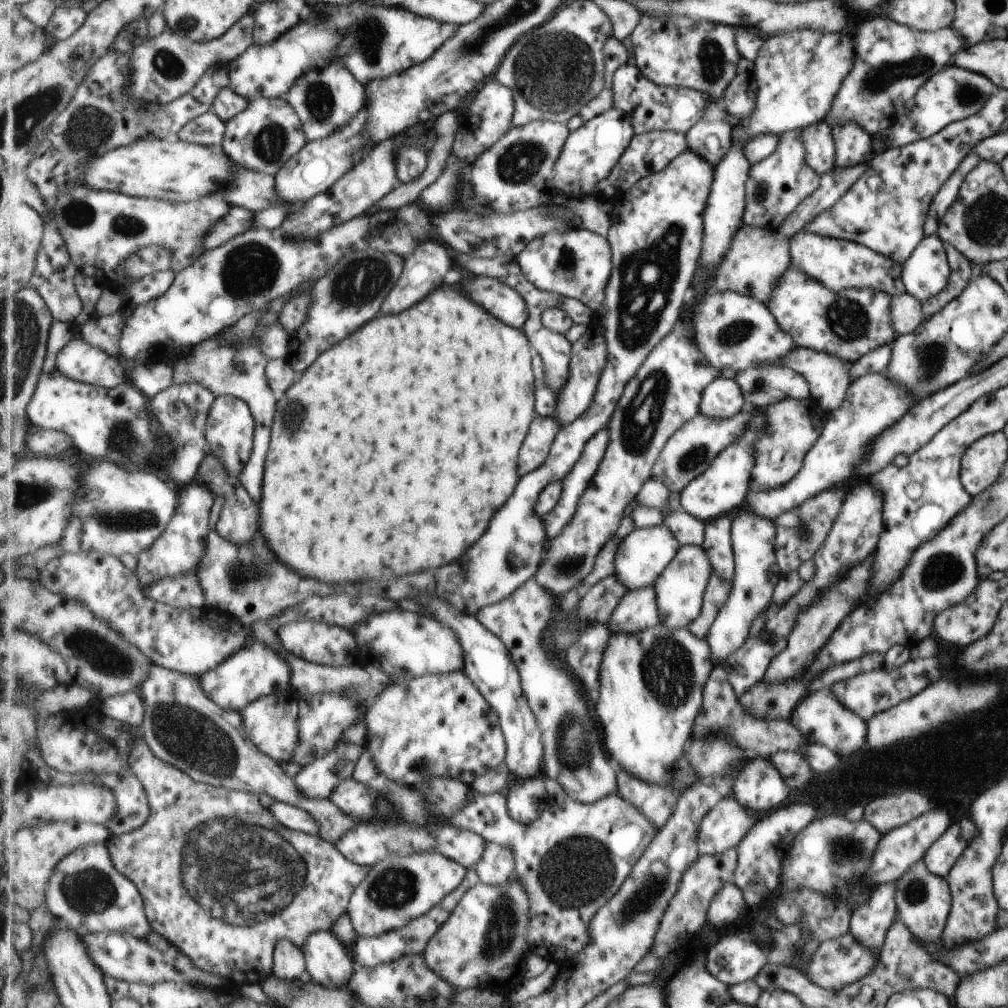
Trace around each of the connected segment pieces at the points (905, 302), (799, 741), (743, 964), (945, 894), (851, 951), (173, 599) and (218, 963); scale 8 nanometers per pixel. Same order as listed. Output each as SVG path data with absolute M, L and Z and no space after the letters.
M910 294L891 298L890 319L897 335L911 332L922 320L921 302Z
M714 666L703 690L702 708L698 715L701 716L701 720L694 721L691 739L707 735L707 732L713 732L713 730L719 730L720 735L731 739L738 747L745 749L754 757L767 757L777 751L801 751L807 744L813 743L808 742L804 734L800 733L788 720L762 721L753 718L742 710L735 698L737 696L722 666Z
M727 935L706 948L707 969L728 986L753 980L766 963L766 952L743 936Z
M922 859L909 866L896 880L895 901L896 918L909 929L915 940L929 944L940 938L951 912L952 895L947 880L929 872Z
M849 932L839 938L820 941L816 950L811 954L811 958L805 962L805 975L813 984L824 989L839 990L842 986L851 984L866 974L876 963L878 952L865 948L857 942Z
M197 573L168 577L143 588L145 594L160 603L182 609L203 608L208 598Z
M128 726L127 730L134 736L131 749L131 766L133 766L133 772L139 776L139 780L141 780L147 791L151 814L141 828L108 838L105 843L112 855L112 861L117 870L129 877L140 889L140 893L144 897L146 915L152 924L153 930L185 953L201 970L212 975L219 975L225 980L232 980L241 986L263 984L273 974L272 966L274 965L274 952L276 951L277 941L279 939L291 939L295 946L302 949L314 933L331 930L334 922L343 913L348 912L353 892L367 878L371 867L349 860L344 854L341 854L336 845L323 839L321 835L296 831L285 826L272 813L270 807L265 808L265 804L261 804L258 795L245 791L230 791L225 787L216 787L212 784L193 780L193 777L186 772L157 758L155 753L152 752L152 748L147 744L141 728Z

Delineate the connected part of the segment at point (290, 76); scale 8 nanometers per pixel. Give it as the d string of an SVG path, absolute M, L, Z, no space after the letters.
M373 3L329 6L329 14L329 18L319 16L321 20L299 23L273 44L253 44L239 59L227 64L230 87L250 101L263 97L281 99L292 90L296 79L313 68L325 68L337 56L357 72L357 80L367 85L369 80L387 79L425 63L460 30L455 23L442 23L402 8Z

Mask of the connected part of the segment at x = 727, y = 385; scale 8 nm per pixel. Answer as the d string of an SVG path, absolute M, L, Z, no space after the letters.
M717 375L703 390L699 414L726 419L736 415L745 405L745 396L736 380Z

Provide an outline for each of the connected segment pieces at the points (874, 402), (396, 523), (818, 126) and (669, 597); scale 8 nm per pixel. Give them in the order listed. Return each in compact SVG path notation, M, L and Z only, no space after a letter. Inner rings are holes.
M884 372L860 376L849 383L841 408L828 412L829 422L825 422L820 438L807 452L797 476L783 487L775 487L771 491L753 491L749 488L741 509L775 520L777 515L790 511L821 491L837 486L848 487L849 478L855 478L853 468L865 456L867 444L871 444L881 430L899 420L914 402L906 393L904 395L900 387L889 382Z
M447 286L437 290L433 296L427 296L421 304L417 304L417 308L411 308L401 316L381 316L379 320L369 322L361 332L353 333L341 344L337 343L335 348L325 351L309 372L303 374L305 378L296 383L296 370L286 358L271 359L266 368L267 378L279 399L264 472L263 496L259 502L261 530L265 540L271 544L271 550L301 576L331 584L415 574L427 568L441 568L463 558L473 542L487 532L491 518L507 504L519 484L519 452L537 415L534 354L531 341L522 329L503 324L475 302L471 304L471 300L461 296L455 286ZM299 404L303 406L301 424Z
M825 121L813 123L802 130L802 143L804 144L804 159L806 165L815 172L823 173L834 170L835 144L832 139L831 128Z
M695 545L679 546L677 560L664 570L664 574L657 579L654 588L659 600L662 623L670 630L682 629L695 621L702 610L704 591L711 574L711 561L701 547Z

